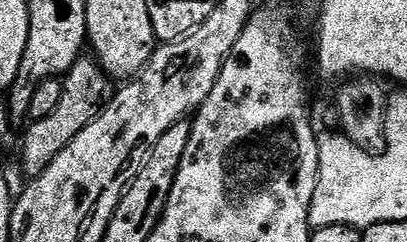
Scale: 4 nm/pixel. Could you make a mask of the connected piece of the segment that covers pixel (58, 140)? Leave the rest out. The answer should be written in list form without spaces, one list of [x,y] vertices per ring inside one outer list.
[[[82,56],[70,67],[62,78],[62,100],[58,100],[58,108],[50,112],[42,120],[32,122],[29,130],[25,132],[24,139],[20,142],[20,166],[24,169],[25,179],[31,180],[42,176],[46,168],[86,128],[98,117],[100,111],[108,105],[114,93],[113,83],[110,81],[103,68],[96,63],[95,57]]]

